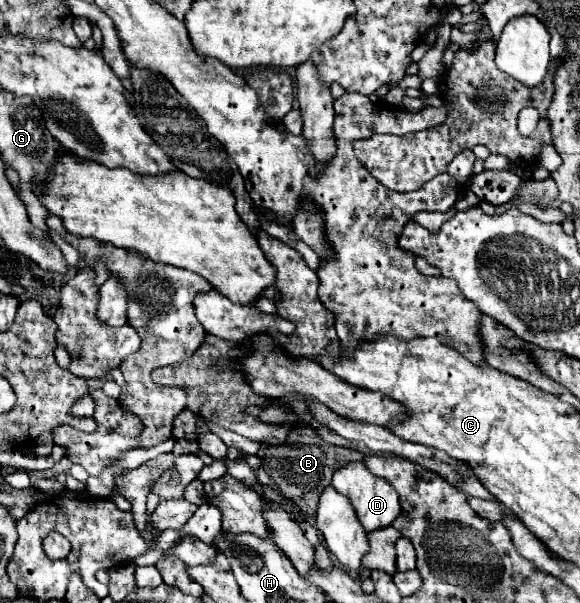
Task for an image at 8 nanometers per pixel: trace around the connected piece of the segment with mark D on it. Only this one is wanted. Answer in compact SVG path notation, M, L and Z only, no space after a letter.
M362 462L348 464L340 470L336 470L336 474L332 478L332 486L336 488L336 492L340 492L342 496L346 496L350 500L350 504L356 510L356 516L366 532L374 532L378 528L390 526L400 516L400 502L398 502L396 490L392 490L392 486L384 478L370 474Z

